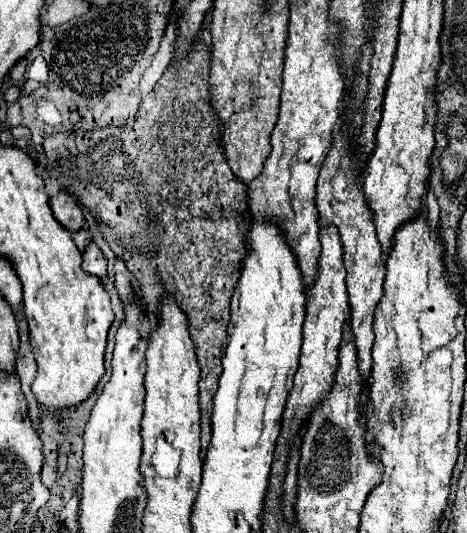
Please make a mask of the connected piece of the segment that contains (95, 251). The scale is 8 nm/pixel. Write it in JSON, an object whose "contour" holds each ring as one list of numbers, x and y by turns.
{"contour":[[91,242,87,246,87,252,83,252,83,270,101,280,107,276,107,260,103,258,103,254,95,242]]}

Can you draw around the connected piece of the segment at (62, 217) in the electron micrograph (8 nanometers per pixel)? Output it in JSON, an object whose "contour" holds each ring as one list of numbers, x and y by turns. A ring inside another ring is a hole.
{"contour":[[61,190,57,196,53,196,51,198,51,210,53,210,53,216,71,232,81,230,85,224,81,208,79,208,75,196,71,196,69,192]]}

